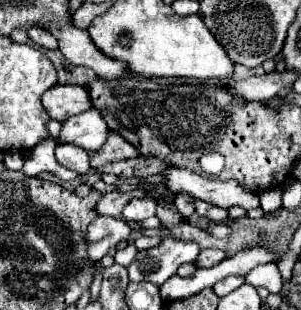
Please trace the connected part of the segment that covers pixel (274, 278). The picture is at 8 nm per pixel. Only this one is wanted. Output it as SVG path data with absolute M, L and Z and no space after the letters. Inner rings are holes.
M276 263L258 265L256 269L252 269L246 275L246 283L254 285L254 287L266 287L270 293L280 293L284 287L284 281L282 281L282 275L280 275Z

